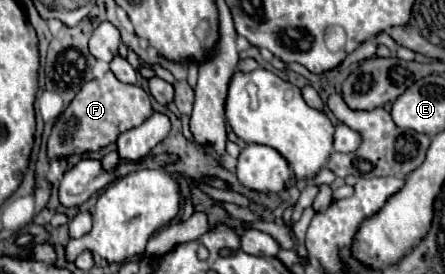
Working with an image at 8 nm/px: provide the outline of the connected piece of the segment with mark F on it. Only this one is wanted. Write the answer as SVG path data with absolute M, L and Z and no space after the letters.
M107 72L103 78L83 84L79 94L63 110L63 114L59 116L59 120L51 130L47 142L47 156L49 160L55 160L73 154L97 152L99 148L105 148L111 142L115 142L119 134L135 126L141 126L151 114L153 114L151 98L143 88L123 84L113 76L113 72Z

